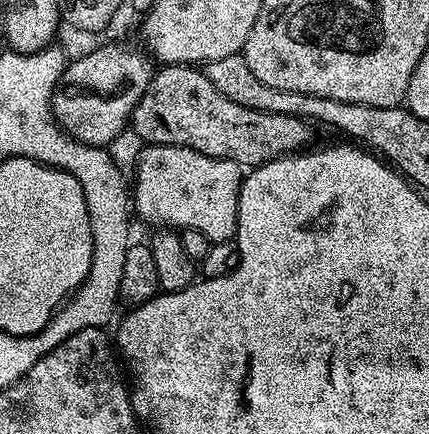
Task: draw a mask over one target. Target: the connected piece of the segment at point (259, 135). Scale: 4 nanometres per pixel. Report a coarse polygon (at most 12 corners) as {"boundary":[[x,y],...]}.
{"boundary":[[201,67],[155,71],[147,145],[243,166],[305,149],[311,125],[224,98]]}

